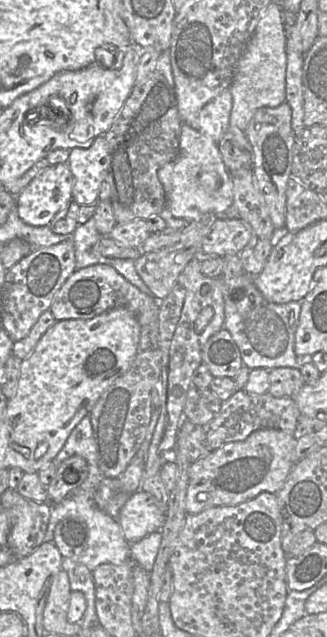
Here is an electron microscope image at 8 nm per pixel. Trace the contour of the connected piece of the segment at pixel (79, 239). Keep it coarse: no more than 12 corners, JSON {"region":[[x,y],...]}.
{"region":[[93,218],[70,237],[76,269],[99,263],[93,247],[102,235]]}

